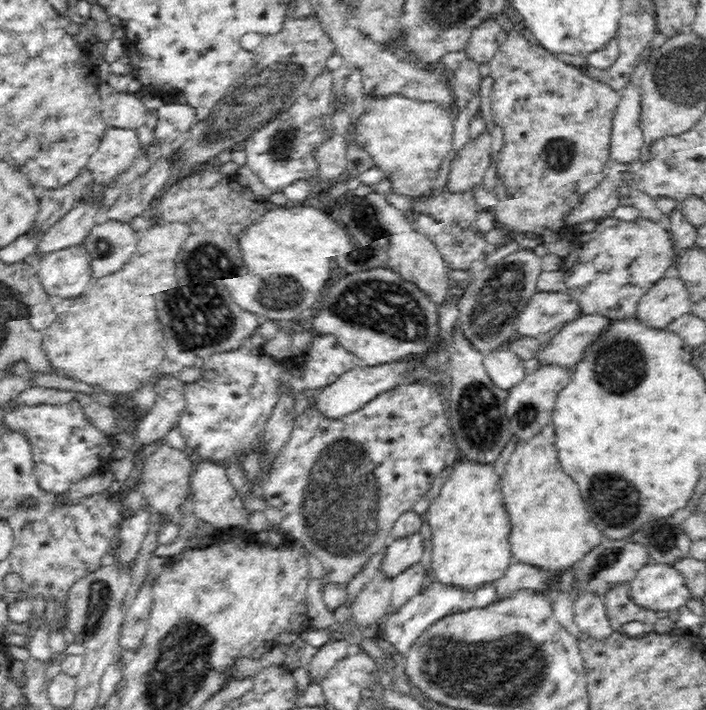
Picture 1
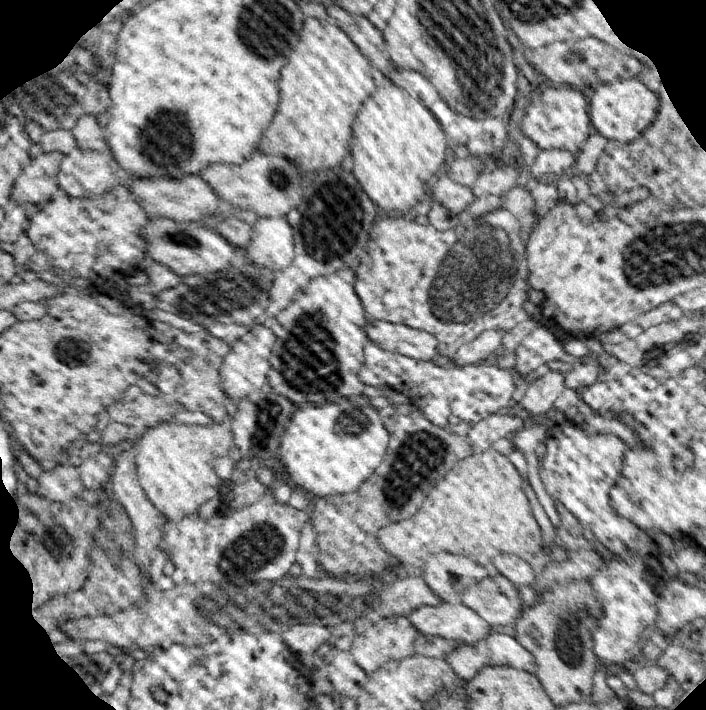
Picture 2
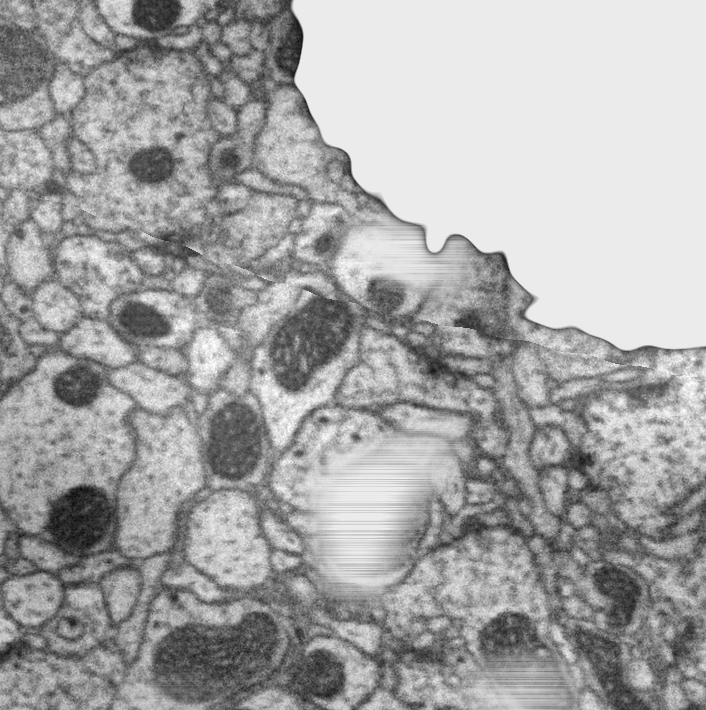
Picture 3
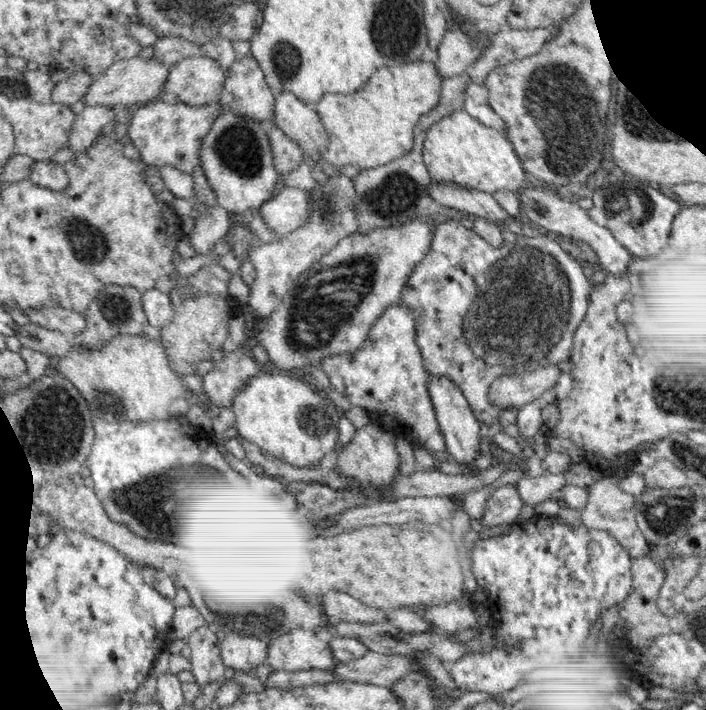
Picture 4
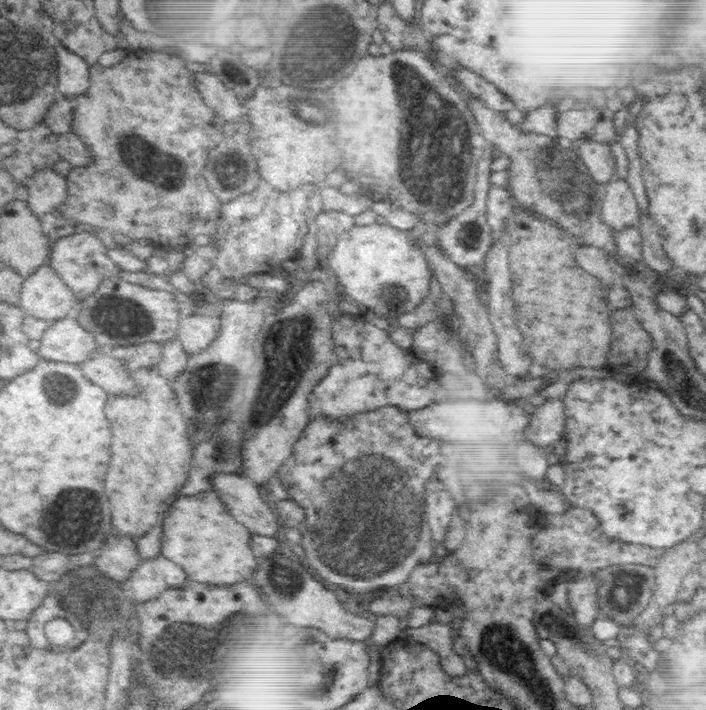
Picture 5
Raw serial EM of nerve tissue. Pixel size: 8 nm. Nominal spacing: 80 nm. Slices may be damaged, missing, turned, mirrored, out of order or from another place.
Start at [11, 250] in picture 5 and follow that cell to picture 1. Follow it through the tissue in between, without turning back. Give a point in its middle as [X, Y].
[694, 266]

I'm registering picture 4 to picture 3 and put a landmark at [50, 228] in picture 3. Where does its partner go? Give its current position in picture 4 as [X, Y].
[112, 110]

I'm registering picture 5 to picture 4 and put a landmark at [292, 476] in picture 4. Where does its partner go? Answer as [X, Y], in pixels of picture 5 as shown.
[442, 259]

